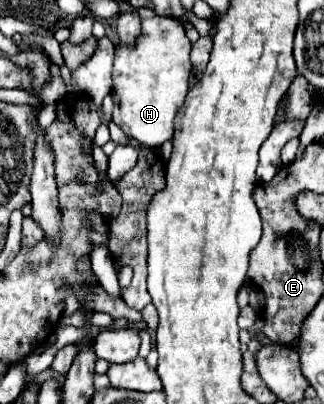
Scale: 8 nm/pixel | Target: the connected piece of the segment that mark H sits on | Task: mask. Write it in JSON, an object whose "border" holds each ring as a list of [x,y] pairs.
{"border":[[[172,16],[142,20],[142,36],[138,38],[136,48],[128,50],[128,54],[124,48],[116,48],[112,70],[112,120],[124,134],[142,140],[142,144],[150,144],[152,148],[158,148],[172,138],[174,118],[188,94],[188,80],[192,74],[190,48],[192,44],[184,24]]]}

